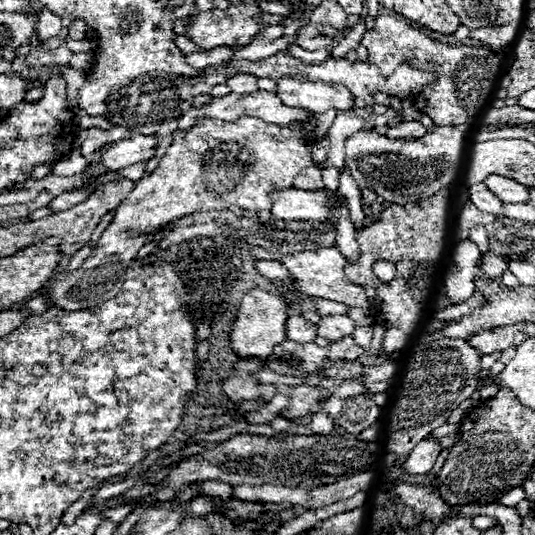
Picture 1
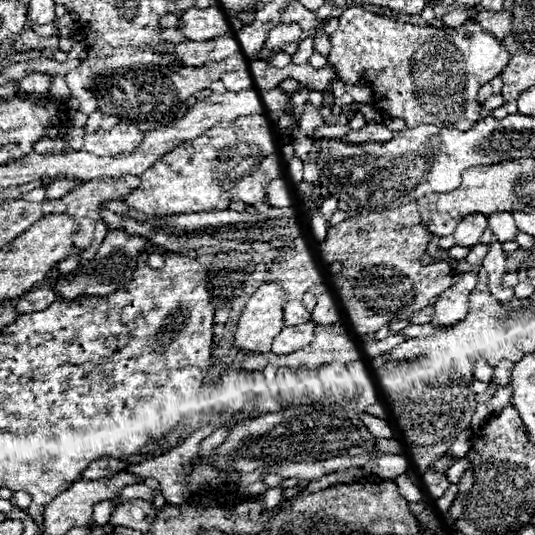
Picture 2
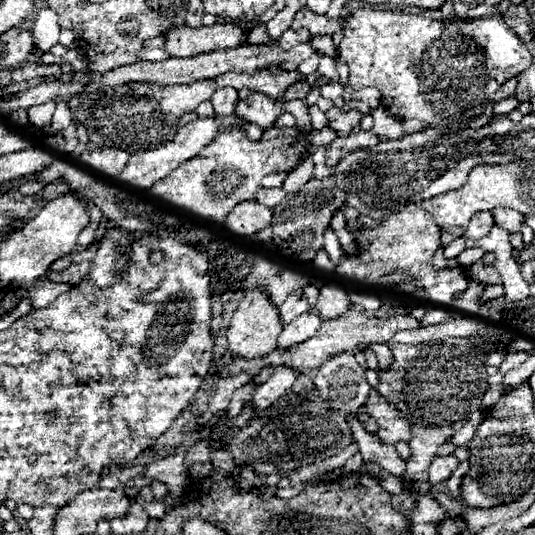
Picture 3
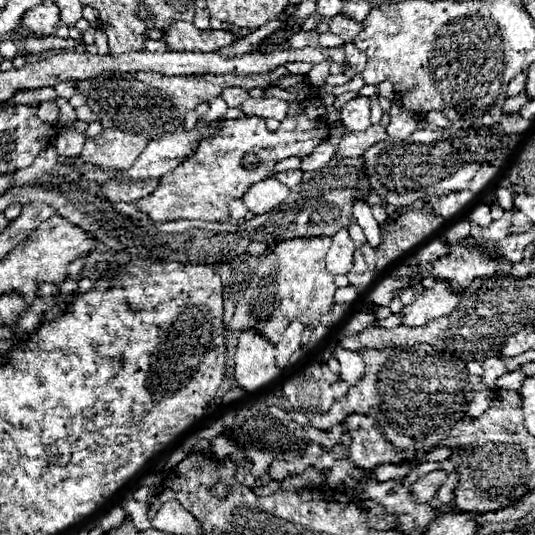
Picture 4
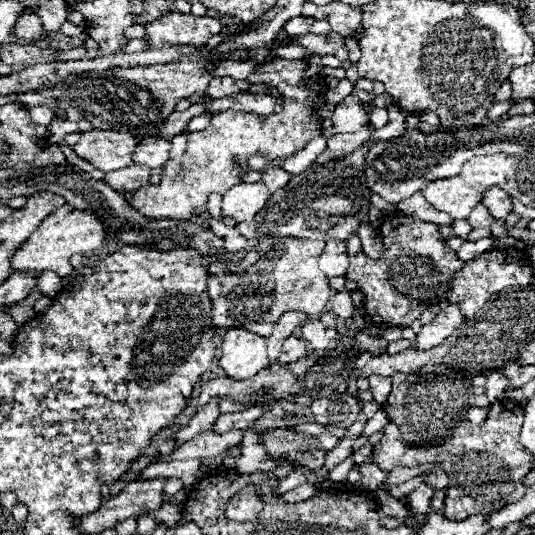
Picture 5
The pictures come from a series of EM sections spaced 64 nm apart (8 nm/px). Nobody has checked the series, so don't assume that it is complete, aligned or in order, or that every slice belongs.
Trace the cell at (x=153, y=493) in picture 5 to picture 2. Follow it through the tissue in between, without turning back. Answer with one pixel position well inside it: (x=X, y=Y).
(x=72, y=509)

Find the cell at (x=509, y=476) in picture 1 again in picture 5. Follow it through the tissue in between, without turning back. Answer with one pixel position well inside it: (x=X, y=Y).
(x=486, y=463)

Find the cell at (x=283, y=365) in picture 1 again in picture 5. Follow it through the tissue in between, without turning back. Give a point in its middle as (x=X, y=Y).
(x=295, y=348)

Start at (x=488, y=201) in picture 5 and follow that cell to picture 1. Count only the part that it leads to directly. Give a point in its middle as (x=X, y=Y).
(x=483, y=199)

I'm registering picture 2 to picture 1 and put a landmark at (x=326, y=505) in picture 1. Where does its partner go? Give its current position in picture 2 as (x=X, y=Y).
(x=321, y=478)

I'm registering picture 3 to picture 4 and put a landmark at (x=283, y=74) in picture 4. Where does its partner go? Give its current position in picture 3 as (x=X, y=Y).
(x=272, y=73)

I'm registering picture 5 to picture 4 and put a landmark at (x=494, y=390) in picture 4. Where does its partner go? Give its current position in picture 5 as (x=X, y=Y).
(x=497, y=400)

